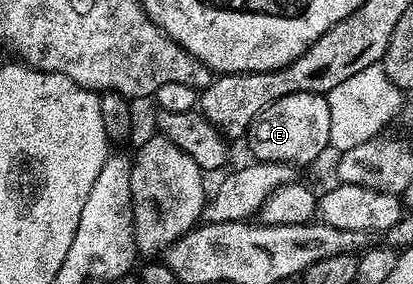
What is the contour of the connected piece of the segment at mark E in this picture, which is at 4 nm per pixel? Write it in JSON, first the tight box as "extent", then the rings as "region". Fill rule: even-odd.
{"extent":[245,92,331,166],"region":[[[290,92],[288,96],[274,100],[255,117],[245,133],[246,140],[256,161],[268,160],[292,166],[313,163],[323,151],[328,151],[331,142],[326,95],[318,92]]]}

